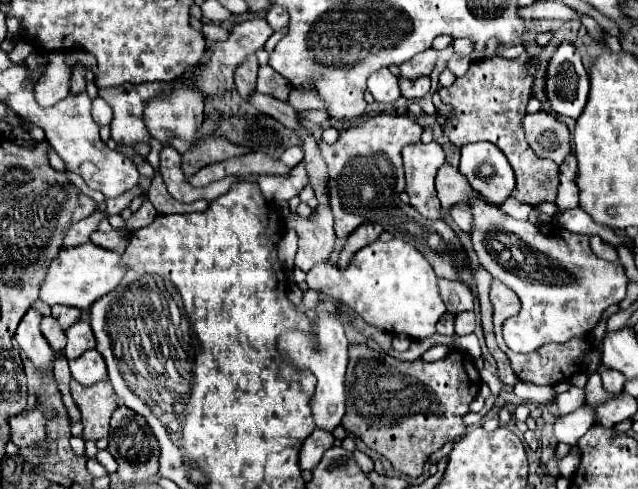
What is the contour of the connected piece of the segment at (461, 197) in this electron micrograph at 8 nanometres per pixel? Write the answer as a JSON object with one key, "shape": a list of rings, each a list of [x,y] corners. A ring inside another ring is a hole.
{"shape":[[[450,161],[444,163],[444,167],[440,167],[438,175],[436,175],[436,191],[438,191],[438,199],[442,203],[442,217],[448,215],[448,209],[458,203],[458,201],[466,201],[468,195],[474,197],[478,195],[468,181],[458,173],[458,169],[454,169],[450,165]]]}

